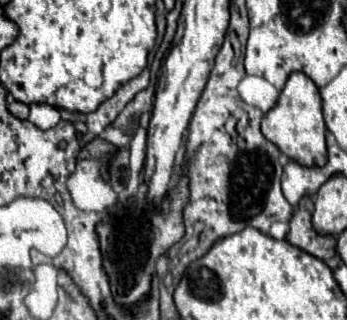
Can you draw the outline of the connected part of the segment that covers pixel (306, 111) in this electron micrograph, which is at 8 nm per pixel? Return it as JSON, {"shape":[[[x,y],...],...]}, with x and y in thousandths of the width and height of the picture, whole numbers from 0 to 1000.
{"shape":[[[841,225],[818,263],[818,275],[807,281],[807,306],[801,319],[790,325],[784,344],[772,344],[761,363],[755,363],[755,419],[807,463],[807,475],[818,475],[836,500],[859,500],[865,513],[939,513],[939,388],[934,388],[934,369],[928,369],[928,306],[922,306],[922,288],[916,288],[916,269],[876,231],[876,225]]]}

